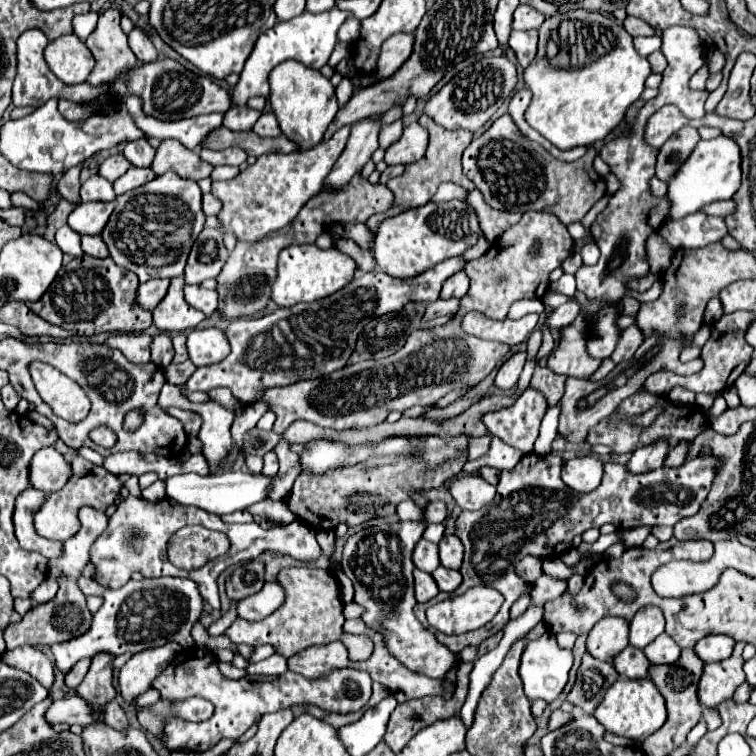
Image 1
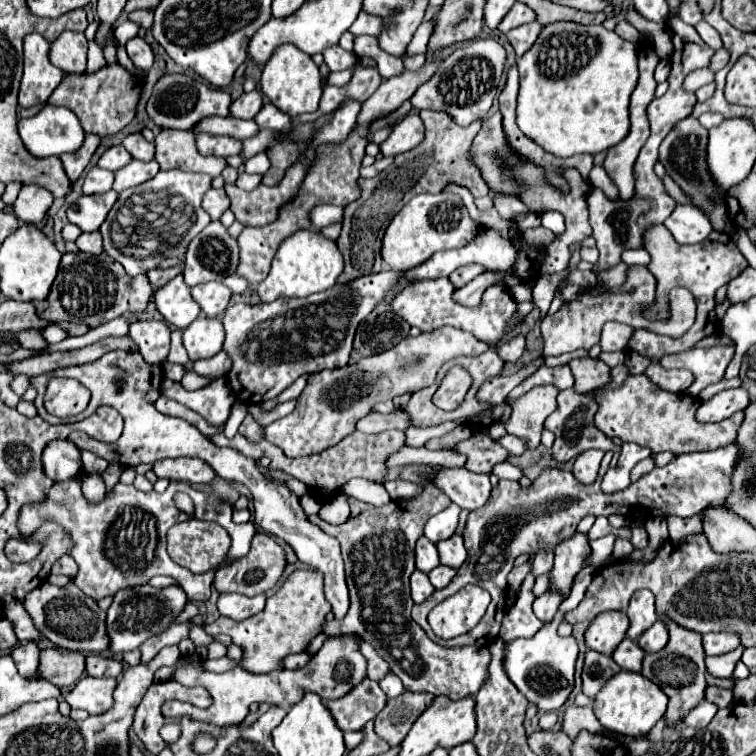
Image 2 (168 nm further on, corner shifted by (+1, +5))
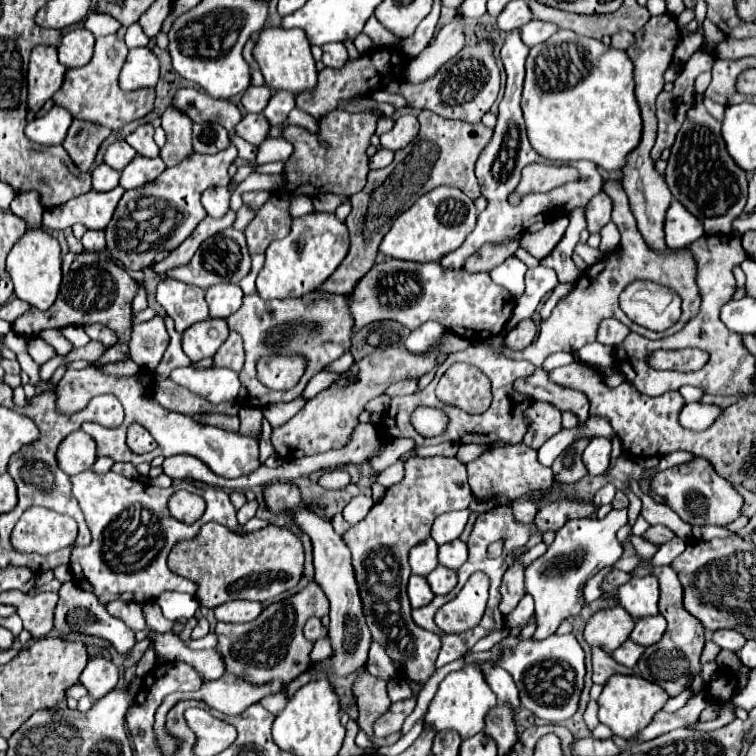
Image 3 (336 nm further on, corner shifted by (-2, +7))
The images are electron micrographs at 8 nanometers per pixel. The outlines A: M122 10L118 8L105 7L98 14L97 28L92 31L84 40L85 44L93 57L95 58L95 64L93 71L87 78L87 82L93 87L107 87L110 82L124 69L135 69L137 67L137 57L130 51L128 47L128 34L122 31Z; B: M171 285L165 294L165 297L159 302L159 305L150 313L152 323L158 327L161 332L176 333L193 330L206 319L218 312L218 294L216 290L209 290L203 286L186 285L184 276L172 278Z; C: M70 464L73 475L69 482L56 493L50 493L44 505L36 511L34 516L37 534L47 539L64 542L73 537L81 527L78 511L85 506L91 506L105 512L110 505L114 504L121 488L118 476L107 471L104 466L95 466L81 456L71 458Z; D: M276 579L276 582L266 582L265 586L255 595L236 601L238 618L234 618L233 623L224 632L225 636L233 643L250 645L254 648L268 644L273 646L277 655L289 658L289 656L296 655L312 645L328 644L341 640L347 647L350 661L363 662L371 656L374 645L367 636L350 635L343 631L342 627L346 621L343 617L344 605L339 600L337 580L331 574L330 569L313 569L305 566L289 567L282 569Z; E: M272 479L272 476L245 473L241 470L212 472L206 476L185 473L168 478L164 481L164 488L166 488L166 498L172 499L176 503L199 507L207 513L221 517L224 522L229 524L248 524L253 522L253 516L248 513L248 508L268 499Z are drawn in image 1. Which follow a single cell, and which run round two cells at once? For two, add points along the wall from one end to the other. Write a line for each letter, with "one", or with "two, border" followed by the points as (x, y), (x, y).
A: one
B: two, border (185, 284), (183, 286), (184, 298), (206, 316)
C: one
D: two, border (276, 582), (283, 594), (283, 599), (279, 606), (260, 620), (250, 621), (238, 618)
E: two, border (247, 510), (240, 509), (220, 516)

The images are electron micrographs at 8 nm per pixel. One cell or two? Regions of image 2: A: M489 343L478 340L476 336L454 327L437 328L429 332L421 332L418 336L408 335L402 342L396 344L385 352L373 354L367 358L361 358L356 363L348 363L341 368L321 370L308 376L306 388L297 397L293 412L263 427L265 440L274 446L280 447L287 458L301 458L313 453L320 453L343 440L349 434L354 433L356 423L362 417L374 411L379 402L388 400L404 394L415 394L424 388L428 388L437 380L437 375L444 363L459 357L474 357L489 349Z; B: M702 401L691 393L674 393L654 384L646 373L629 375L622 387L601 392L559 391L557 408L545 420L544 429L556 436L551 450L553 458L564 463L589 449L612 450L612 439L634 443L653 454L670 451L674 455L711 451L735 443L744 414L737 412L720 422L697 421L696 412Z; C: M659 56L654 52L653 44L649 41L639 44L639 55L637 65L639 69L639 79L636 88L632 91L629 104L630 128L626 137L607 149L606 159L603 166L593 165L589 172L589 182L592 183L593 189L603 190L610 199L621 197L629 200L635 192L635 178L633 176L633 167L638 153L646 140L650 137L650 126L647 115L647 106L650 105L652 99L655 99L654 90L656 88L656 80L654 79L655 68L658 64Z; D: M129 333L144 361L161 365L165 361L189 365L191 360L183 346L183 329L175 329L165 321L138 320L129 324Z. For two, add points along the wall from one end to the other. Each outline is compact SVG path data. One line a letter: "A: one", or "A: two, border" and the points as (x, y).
A: one
B: two, border (596, 392), (594, 401), (598, 407), (593, 415), (593, 422), (598, 429), (611, 439)
C: two, border (603, 166), (607, 176), (616, 187), (619, 196)
D: two, border (172, 328), (170, 331), (170, 346), (165, 357), (166, 360)

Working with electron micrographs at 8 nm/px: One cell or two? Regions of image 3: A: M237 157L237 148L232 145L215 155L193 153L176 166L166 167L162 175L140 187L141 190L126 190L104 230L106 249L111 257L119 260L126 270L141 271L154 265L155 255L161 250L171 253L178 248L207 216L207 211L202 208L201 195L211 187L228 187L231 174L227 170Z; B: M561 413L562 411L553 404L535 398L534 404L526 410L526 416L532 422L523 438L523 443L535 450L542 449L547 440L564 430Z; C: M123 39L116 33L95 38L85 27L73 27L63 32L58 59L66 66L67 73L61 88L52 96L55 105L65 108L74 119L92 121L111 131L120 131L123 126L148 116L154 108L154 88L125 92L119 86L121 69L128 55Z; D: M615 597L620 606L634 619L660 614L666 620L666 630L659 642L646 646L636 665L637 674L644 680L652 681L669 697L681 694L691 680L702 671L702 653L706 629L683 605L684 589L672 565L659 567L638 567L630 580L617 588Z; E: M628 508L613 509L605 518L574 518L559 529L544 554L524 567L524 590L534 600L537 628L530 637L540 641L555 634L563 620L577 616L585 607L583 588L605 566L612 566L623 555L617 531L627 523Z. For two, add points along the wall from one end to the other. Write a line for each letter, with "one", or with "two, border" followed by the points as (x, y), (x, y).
A: one
B: one
C: two, border (96, 38), (91, 59), (84, 65), (67, 69)
D: two, border (633, 576), (652, 573), (656, 577), (659, 587), (657, 600), (659, 613)
E: one

